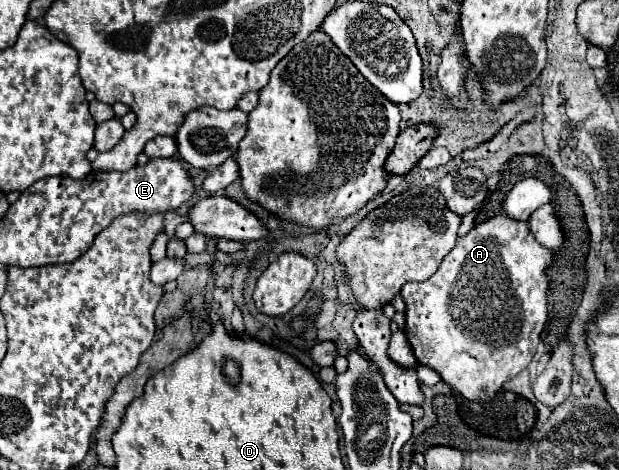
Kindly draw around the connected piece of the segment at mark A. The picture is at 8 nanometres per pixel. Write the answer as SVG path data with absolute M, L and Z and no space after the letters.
M496 215L472 227L458 239L456 247L444 257L440 269L428 281L408 281L402 285L400 295L406 303L404 333L418 363L434 369L446 385L468 401L492 401L506 381L528 367L536 353L548 317L546 269L550 263L552 251L530 235L526 221Z

